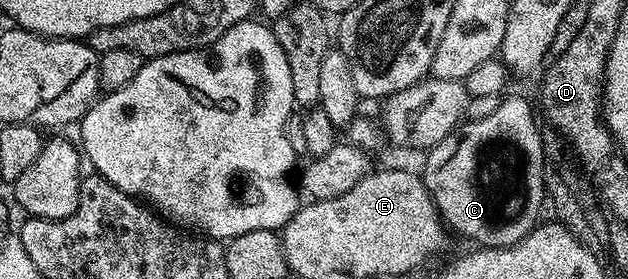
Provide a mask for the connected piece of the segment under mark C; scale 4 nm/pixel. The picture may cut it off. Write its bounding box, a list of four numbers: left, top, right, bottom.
[420,94,545,248]

